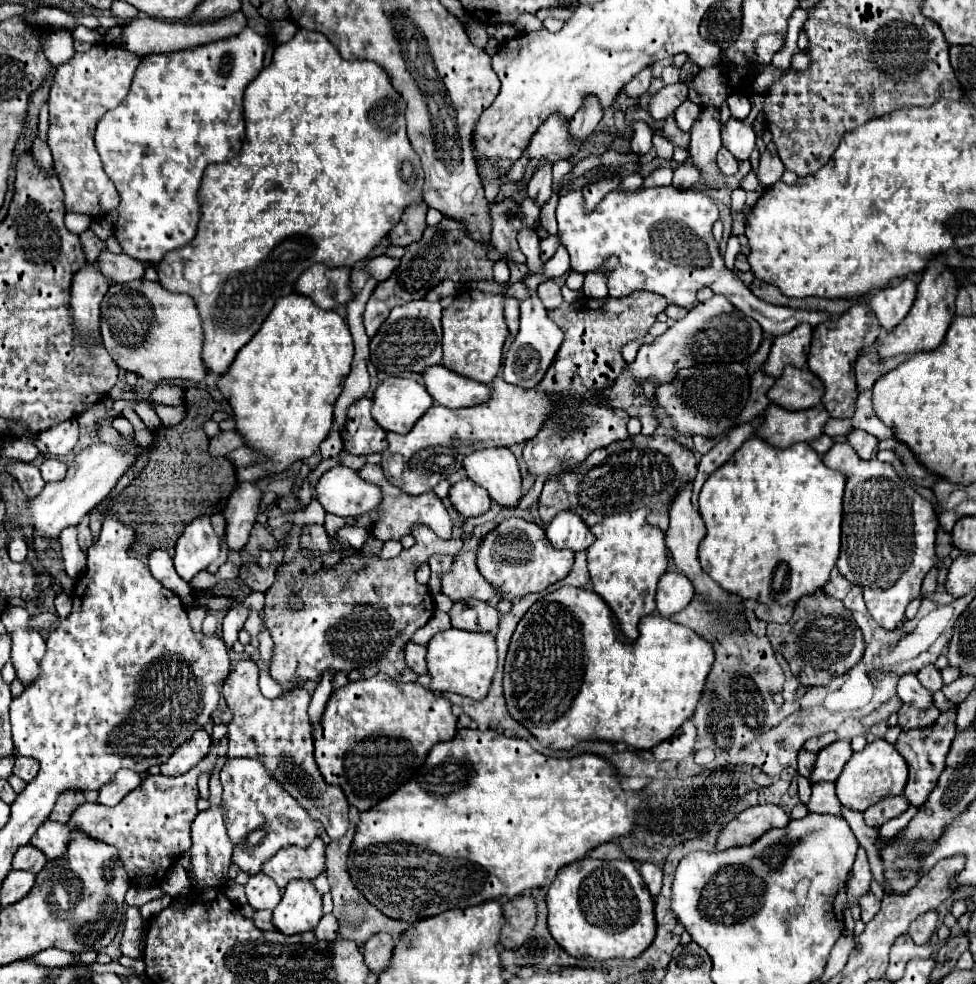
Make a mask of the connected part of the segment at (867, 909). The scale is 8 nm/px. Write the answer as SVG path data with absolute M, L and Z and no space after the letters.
M866 892L866 894L860 898L860 908L862 908L862 920L864 920L864 924L866 924L866 922L870 922L870 920L878 914L878 910L880 910L880 900L878 900L872 892Z

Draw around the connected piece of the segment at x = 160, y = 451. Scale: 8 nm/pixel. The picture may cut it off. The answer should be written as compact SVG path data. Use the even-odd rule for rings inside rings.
M194 388L186 394L188 414L178 426L162 428L162 440L156 450L150 452L150 462L138 478L134 478L120 496L112 498L106 508L96 506L104 512L104 518L118 516L126 526L136 532L136 542L130 550L146 556L152 550L166 550L174 554L174 544L182 536L184 528L198 516L212 516L226 508L232 490L238 486L236 468L228 458L212 458L208 454L208 436L202 426L222 406L210 398L206 390Z

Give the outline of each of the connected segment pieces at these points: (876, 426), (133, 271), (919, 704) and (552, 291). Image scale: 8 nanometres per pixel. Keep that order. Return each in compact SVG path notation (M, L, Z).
M862 390L858 394L856 412L852 416L852 428L860 428L860 430L876 436L878 440L894 436L894 432L886 424L882 424L880 418L874 414L874 408L872 408L872 390Z
M102 250L98 262L102 274L112 282L132 282L144 274L144 264L126 254L112 254L110 250Z
M906 674L906 676L902 676L896 690L898 690L898 698L900 698L904 704L910 704L910 706L914 706L914 708L926 708L926 706L930 706L930 702L934 702L932 692L926 690L926 688L918 682L916 674Z
M546 280L538 286L538 296L542 300L542 304L546 306L546 310L554 310L556 306L560 306L564 300L562 300L562 294L560 294L560 286L554 282L554 280Z

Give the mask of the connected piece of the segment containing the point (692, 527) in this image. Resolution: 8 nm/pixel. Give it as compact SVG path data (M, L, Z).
M688 482L686 488L682 488L682 490L676 494L676 498L674 498L672 506L670 506L670 512L668 512L668 514L670 514L670 528L666 530L666 546L668 546L668 550L670 550L672 558L674 558L674 564L678 566L680 572L686 574L686 578L694 584L694 588L696 588L698 594L708 596L710 602L720 604L722 608L730 610L732 614L734 614L734 612L740 612L740 614L742 614L742 602L736 602L736 596L734 596L734 594L728 594L724 588L720 588L720 586L718 586L706 572L702 572L702 568L700 568L700 562L698 562L698 546L700 546L702 538L706 536L706 528L704 528L704 522L702 522L700 512L692 506L690 496L692 496L692 482Z

